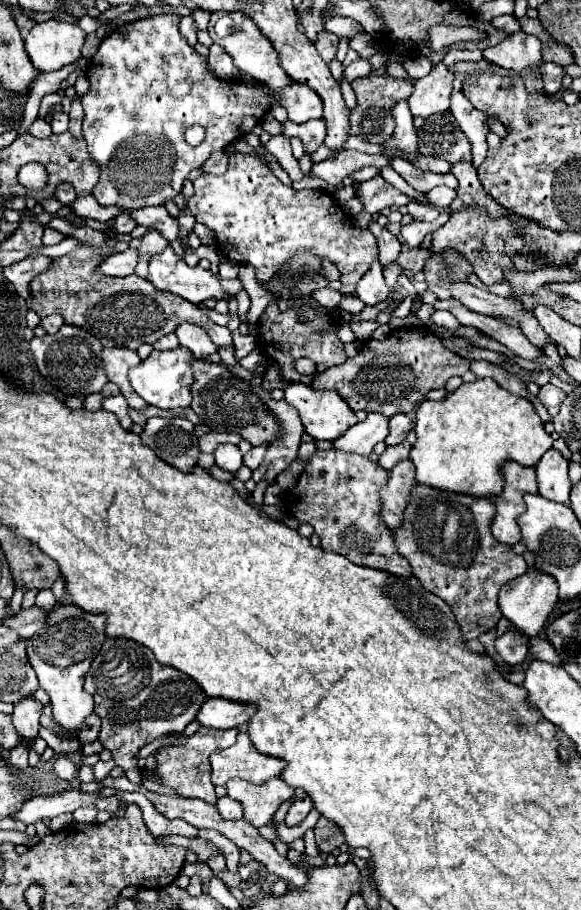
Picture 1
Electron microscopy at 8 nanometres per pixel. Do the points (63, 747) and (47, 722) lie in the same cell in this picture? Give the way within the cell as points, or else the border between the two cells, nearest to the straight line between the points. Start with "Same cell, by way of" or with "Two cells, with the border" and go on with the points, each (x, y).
Two cells, with the border (40, 727), (50, 730), (51, 732), (53, 732), (54, 735), (57, 735), (58, 737), (61, 737), (63, 739), (66, 739), (68, 737)

